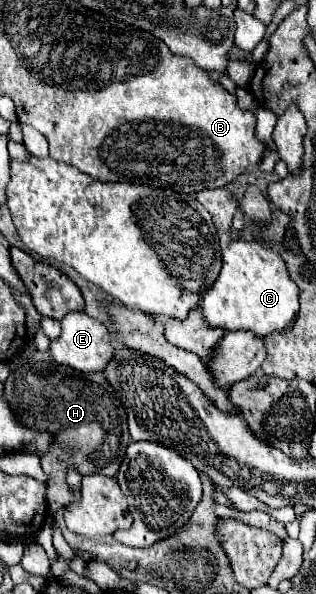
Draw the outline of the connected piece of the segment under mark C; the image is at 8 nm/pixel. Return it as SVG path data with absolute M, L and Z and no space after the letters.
M233 240L223 250L219 278L199 302L199 312L207 326L223 330L251 330L259 338L283 332L295 320L297 310L299 288L289 278L283 258L255 240Z

